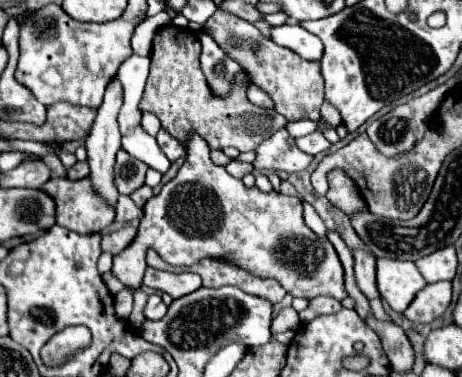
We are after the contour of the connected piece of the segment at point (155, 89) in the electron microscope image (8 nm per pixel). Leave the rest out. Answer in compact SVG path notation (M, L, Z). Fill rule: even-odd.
M164 25L154 35L154 41L152 41L150 77L148 77L148 83L146 83L142 101L140 101L140 111L154 113L160 119L162 127L172 137L176 137L182 143L182 147L188 147L190 135L196 133L196 135L200 135L200 137L206 139L211 149L223 150L230 146L236 147L236 149L254 149L260 141L268 139L272 133L276 133L278 129L284 127L286 119L280 113L256 107L256 105L252 105L248 101L246 94L247 87L242 75L234 80L230 97L216 97L216 95L212 95L210 89L208 89L208 83L206 83L206 77L200 71L198 57L200 57L200 39L198 39L198 35L192 29L188 29L188 27L176 27L176 25Z

